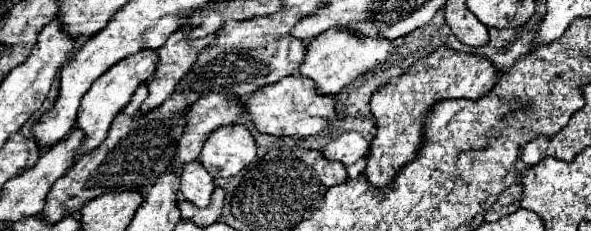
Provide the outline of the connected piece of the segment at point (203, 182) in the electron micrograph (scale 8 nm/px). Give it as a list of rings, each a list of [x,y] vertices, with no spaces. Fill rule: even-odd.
[[[198,161],[184,165],[182,177],[180,177],[180,191],[186,201],[190,201],[198,207],[208,205],[210,195],[214,191],[214,183],[212,183],[212,177],[208,175],[208,171]]]

